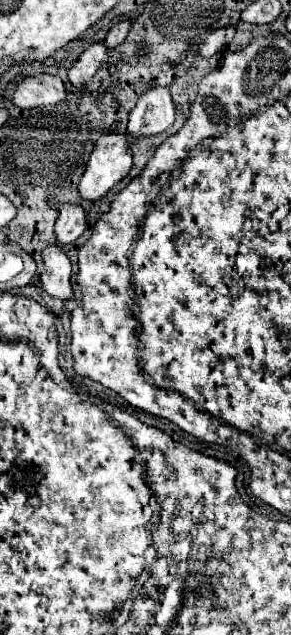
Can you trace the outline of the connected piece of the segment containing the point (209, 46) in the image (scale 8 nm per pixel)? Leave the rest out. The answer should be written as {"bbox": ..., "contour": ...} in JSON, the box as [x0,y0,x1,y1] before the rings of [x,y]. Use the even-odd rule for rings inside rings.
{"bbox":[199,26,235,58],"contour":[[[233,26],[217,28],[217,30],[211,32],[211,34],[207,36],[207,40],[199,46],[199,54],[201,54],[201,56],[207,56],[207,58],[213,56],[217,50],[221,50],[223,46],[227,46],[227,44],[231,42],[233,34],[235,34],[235,28],[233,28]]]}

